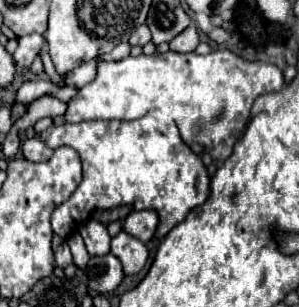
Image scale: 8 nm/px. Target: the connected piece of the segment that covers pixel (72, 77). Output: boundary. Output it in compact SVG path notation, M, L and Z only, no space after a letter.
M91 59L91 61L87 61L87 63L81 63L77 69L73 69L73 71L69 71L69 73L65 73L65 77L61 77L67 85L71 85L71 87L77 87L77 89L81 89L83 85L87 85L87 83L91 83L93 79L95 79L95 63L97 63L97 59Z

